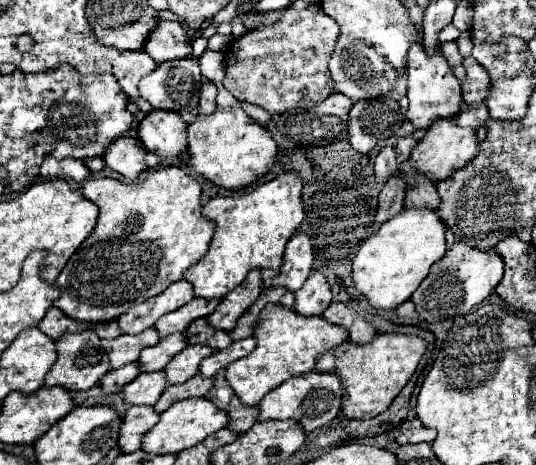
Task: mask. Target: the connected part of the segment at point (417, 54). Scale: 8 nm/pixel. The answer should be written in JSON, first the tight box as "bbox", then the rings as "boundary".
{"bbox":[407,38,463,128],"boundary":[[[421,38],[415,40],[407,52],[407,98],[409,98],[407,118],[413,122],[415,128],[427,128],[437,118],[453,118],[459,112],[459,104],[463,102],[461,84],[455,78],[447,60],[443,58],[441,50],[429,56]]]}

